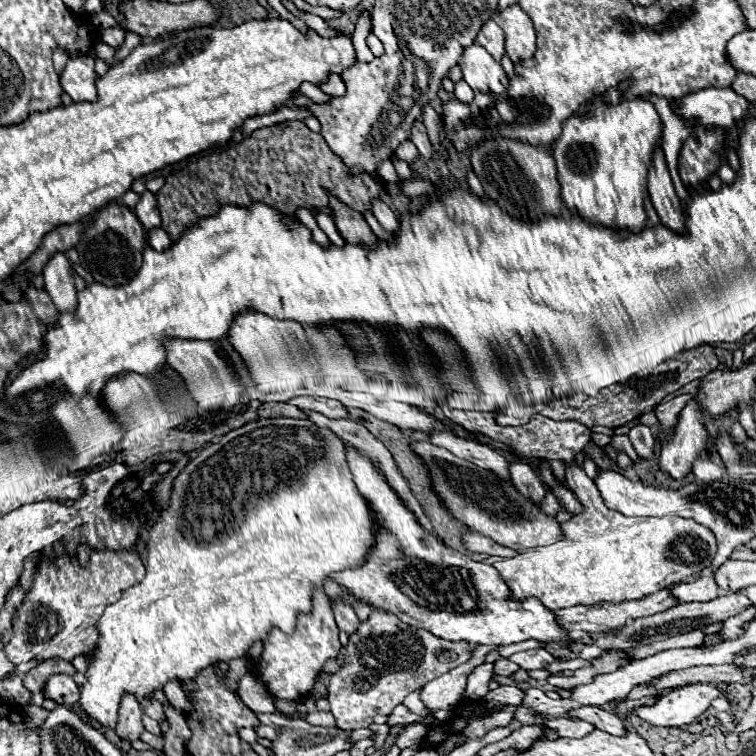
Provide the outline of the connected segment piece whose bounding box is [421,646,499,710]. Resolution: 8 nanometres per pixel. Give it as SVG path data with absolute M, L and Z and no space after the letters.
M475 646L473 656L463 666L457 666L457 668L449 670L447 674L431 680L423 688L423 692L421 692L423 704L431 710L451 710L451 708L455 708L457 702L463 698L469 674L479 664L483 664L485 656L493 650L499 650L499 646Z

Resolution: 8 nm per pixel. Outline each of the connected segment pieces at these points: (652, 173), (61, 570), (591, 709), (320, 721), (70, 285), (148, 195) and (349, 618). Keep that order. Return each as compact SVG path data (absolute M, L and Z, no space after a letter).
M661 148L655 150L653 164L649 168L649 196L653 200L653 206L655 206L661 222L675 232L683 232L685 218L683 218L681 200L675 194L675 186L669 176L669 168L667 168L665 154Z
M55 544L57 560L43 560L43 564L37 568L33 576L33 586L27 592L21 608L15 612L15 634L7 642L7 658L15 664L29 662L33 658L37 660L49 660L49 658L63 658L63 660L73 660L75 656L81 656L89 652L97 640L95 632L95 622L103 614L105 606L117 602L123 592L137 582L143 580L145 576L145 566L139 558L137 552L111 552L111 550L95 550L91 552L91 562L89 568L81 568L77 558L69 558L63 554L61 544Z
M585 706L585 708L573 708L565 714L567 718L577 718L577 720L583 720L583 722L589 722L593 724L595 728L603 730L603 732L609 732L609 734L615 734L615 736L621 736L625 734L625 726L623 726L623 720L609 712L609 710L603 710L603 708L597 708L597 706Z
M309 712L303 714L303 720L307 720L313 726L335 726L335 718L331 712Z
M63 252L53 254L43 268L43 278L45 278L45 290L53 298L53 304L57 306L59 312L63 310L75 310L75 272L71 262Z
M145 190L141 194L139 204L135 206L135 214L141 220L143 228L149 230L153 226L161 226L161 216L159 216L159 208L157 208L157 196L149 190Z
M337 600L333 604L333 614L335 614L335 622L337 622L339 630L343 630L347 634L353 634L359 628L359 624L361 624L361 620L357 618L353 606L343 602L343 600Z

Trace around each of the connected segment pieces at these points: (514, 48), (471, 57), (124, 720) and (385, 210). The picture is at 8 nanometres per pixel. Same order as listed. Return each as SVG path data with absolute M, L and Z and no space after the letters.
M519 4L497 12L493 20L505 32L505 50L513 62L531 58L535 54L535 30Z
M479 44L469 46L463 52L461 58L461 70L463 70L463 80L473 88L481 92L495 92L501 94L505 92L507 86L507 74L503 72L501 64L493 60L493 56L481 48Z
M125 694L121 700L121 708L119 708L119 722L115 726L117 736L121 740L127 740L127 742L139 740L139 736L145 730L141 716L143 716L143 708L137 702L137 698L131 694Z
M373 198L371 200L371 212L373 212L373 216L379 220L379 224L385 228L385 230L389 230L389 232L395 232L397 230L397 218L395 218L395 214L393 214L393 210L383 202L383 200L379 200L379 198Z

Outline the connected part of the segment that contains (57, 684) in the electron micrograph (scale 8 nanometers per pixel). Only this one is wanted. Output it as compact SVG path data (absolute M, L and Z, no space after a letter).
M55 674L55 676L51 676L45 682L43 694L45 694L45 698L55 700L57 704L73 706L79 700L79 686L73 682L71 676L67 676L67 674Z

